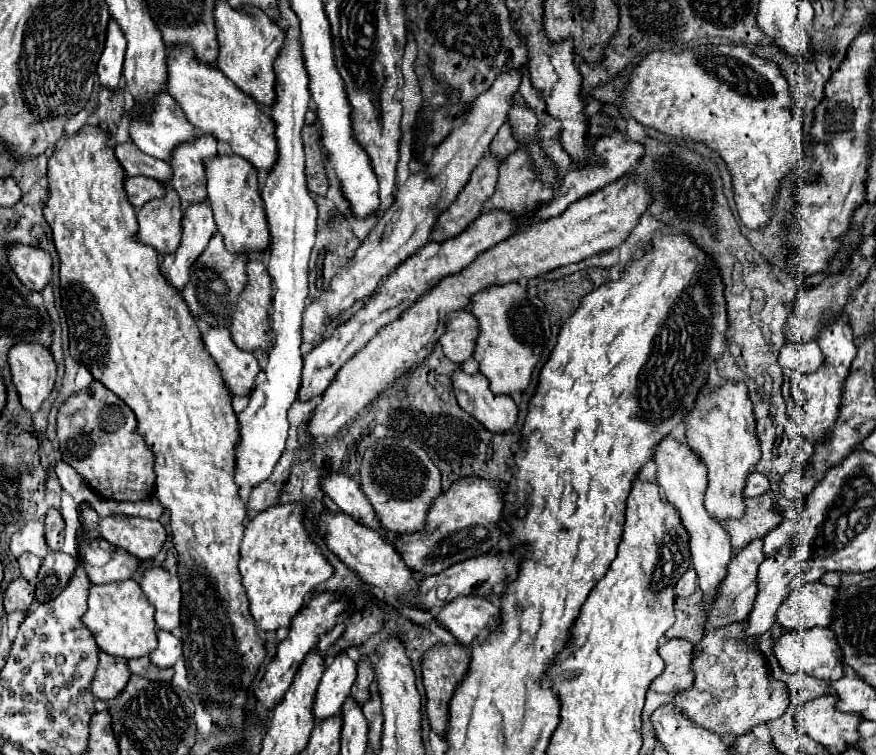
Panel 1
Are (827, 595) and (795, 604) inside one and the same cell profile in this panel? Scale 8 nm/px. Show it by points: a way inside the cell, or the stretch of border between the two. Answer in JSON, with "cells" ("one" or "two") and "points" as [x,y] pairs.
{"cells":"one","points":[[795,603]]}

